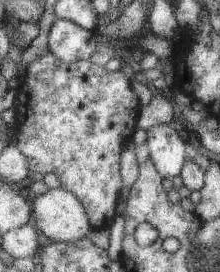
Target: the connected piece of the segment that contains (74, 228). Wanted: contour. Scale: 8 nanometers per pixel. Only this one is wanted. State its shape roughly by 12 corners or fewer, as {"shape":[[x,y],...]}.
{"shape":[[63,187],[37,196],[34,226],[55,242],[94,229],[84,203]]}

